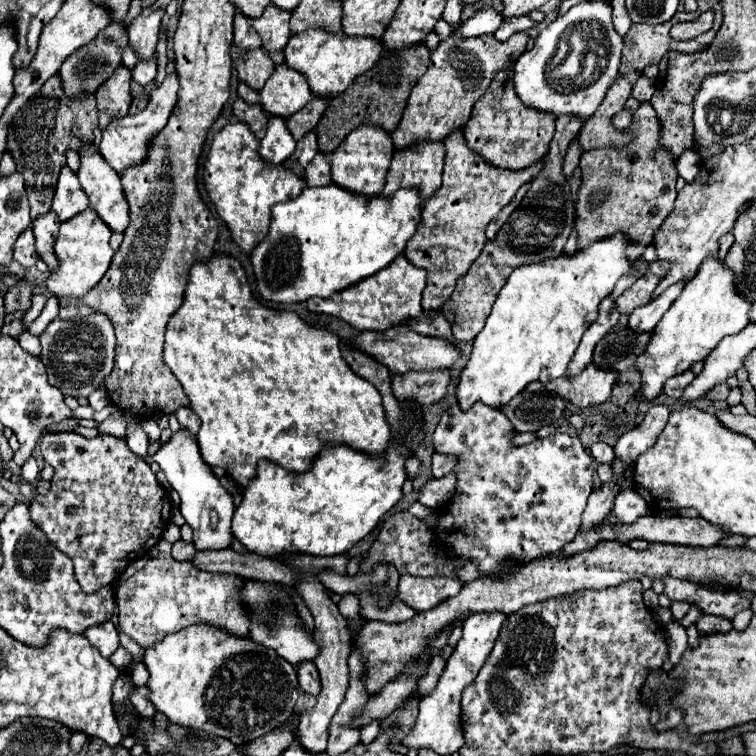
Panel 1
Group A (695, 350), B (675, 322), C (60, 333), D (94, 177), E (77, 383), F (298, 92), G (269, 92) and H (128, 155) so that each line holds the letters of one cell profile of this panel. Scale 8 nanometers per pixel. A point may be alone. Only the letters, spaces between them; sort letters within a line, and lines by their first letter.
A B
C E
D
F G
H

